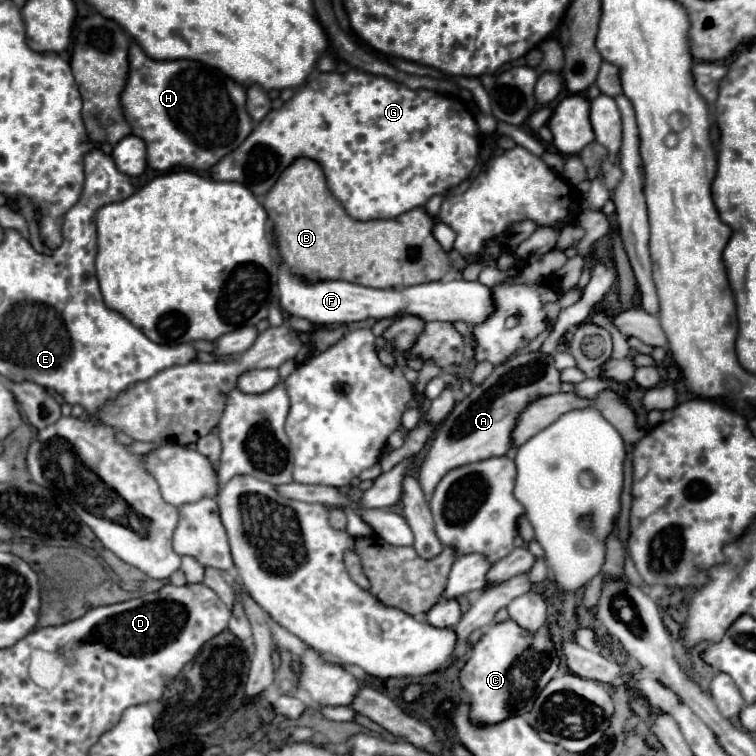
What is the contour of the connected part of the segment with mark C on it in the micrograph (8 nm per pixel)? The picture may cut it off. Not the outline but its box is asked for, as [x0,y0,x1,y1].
[460,621,560,725]

